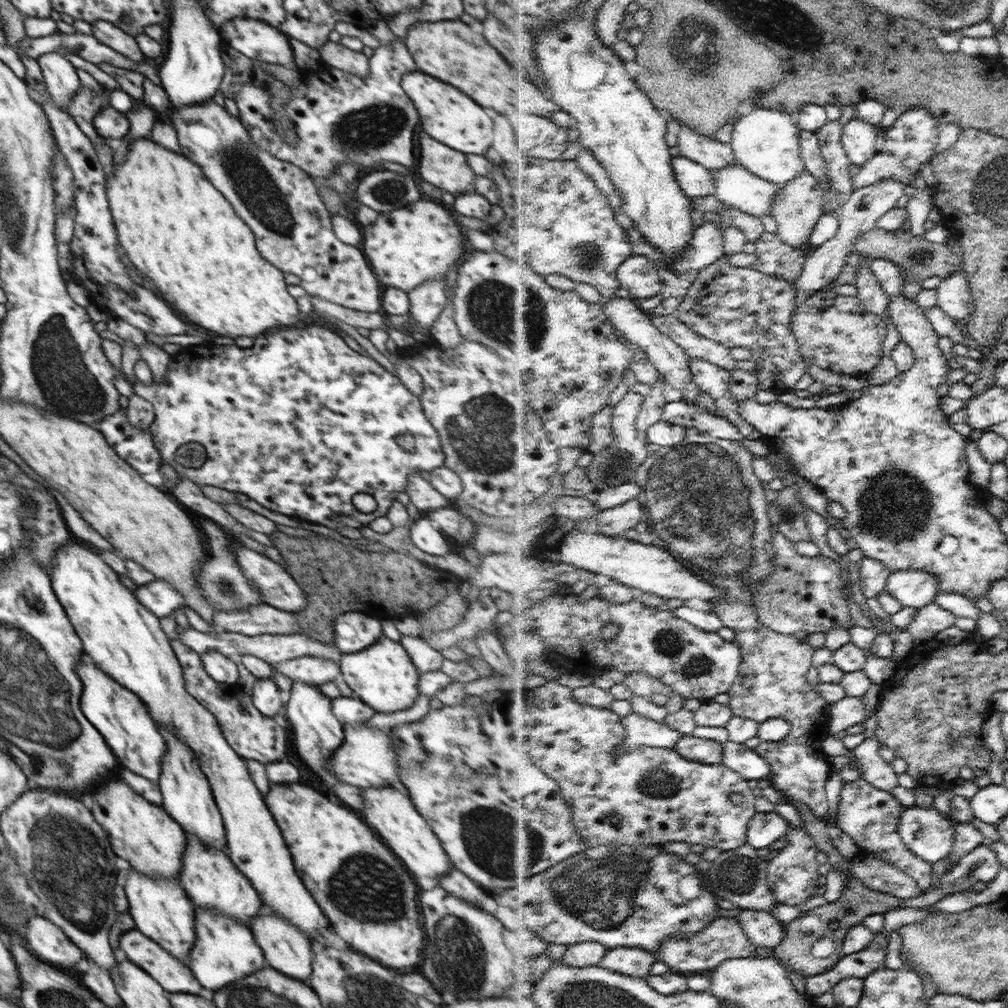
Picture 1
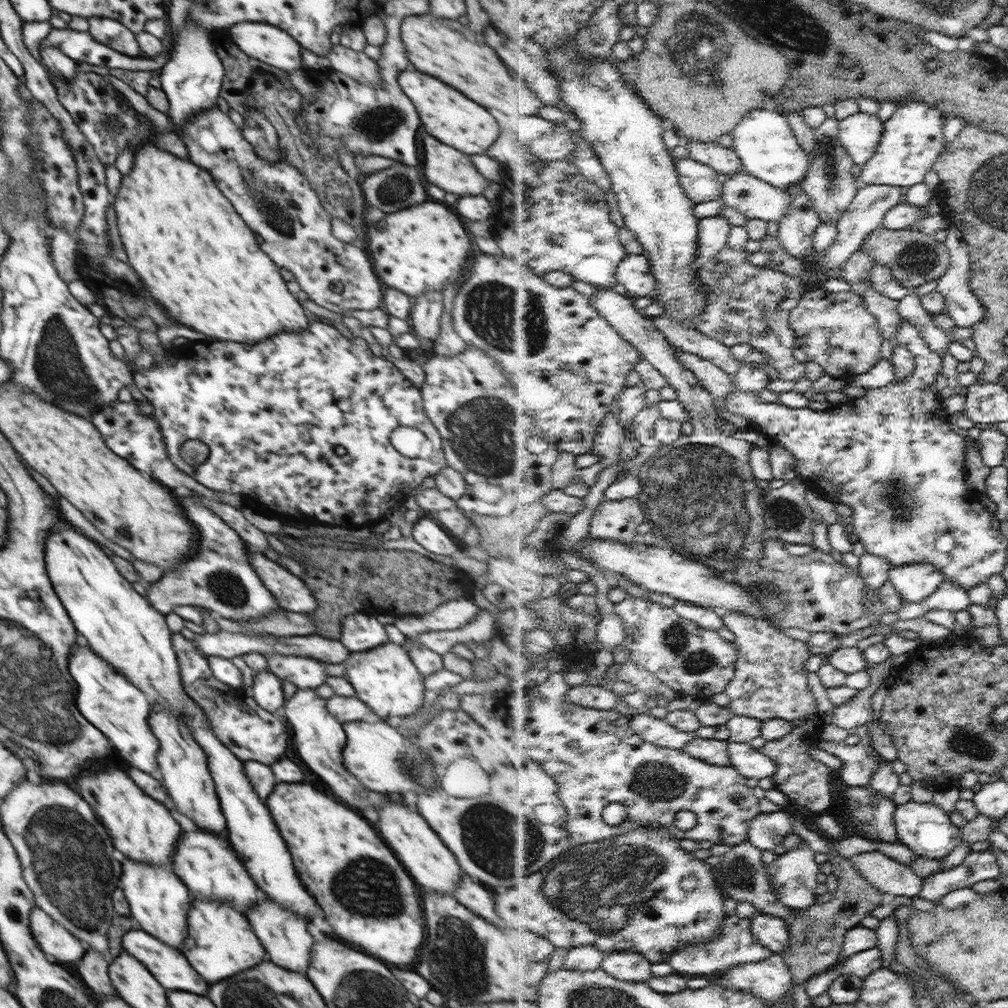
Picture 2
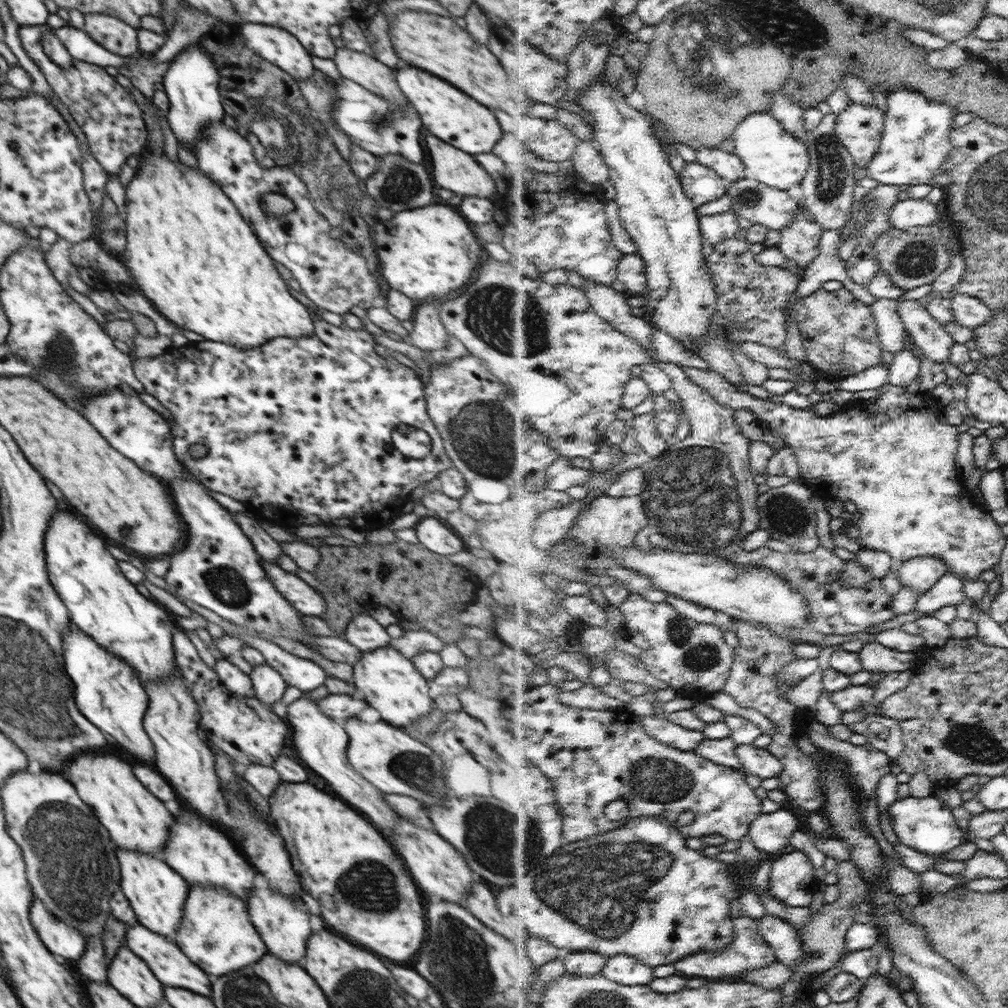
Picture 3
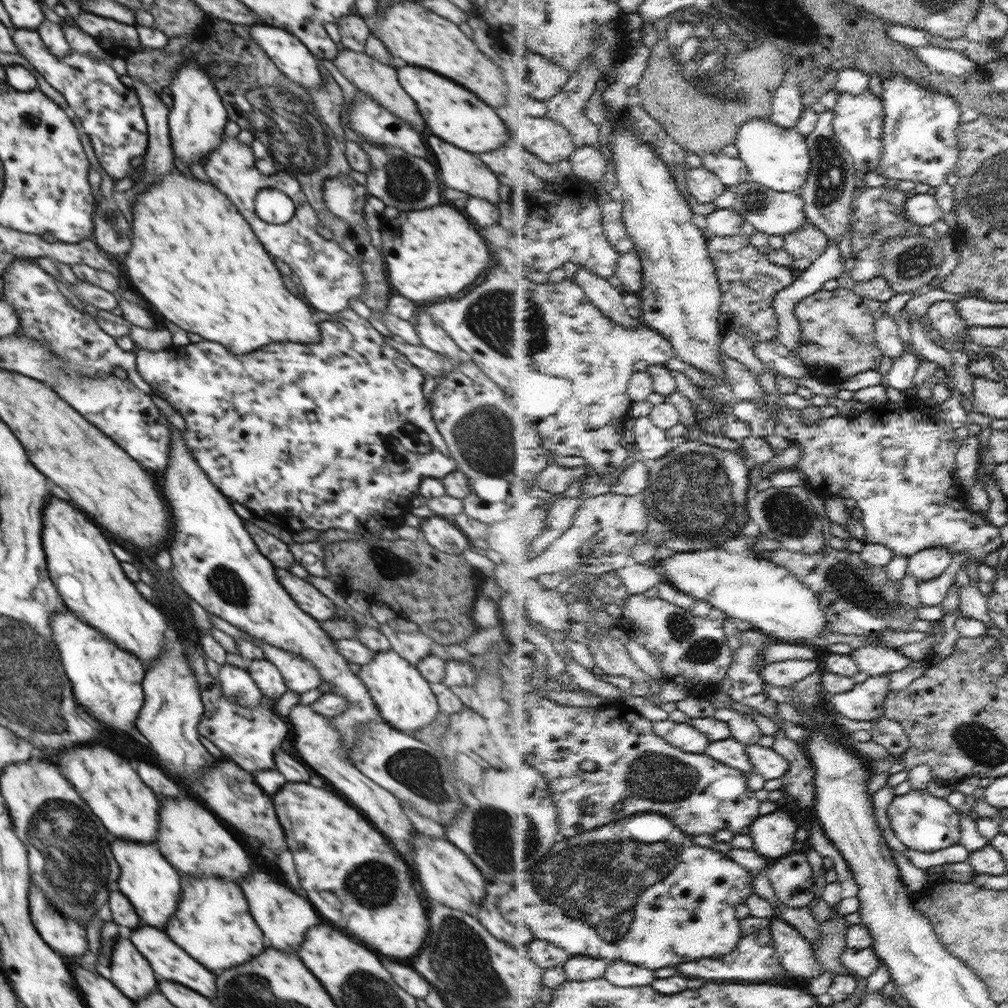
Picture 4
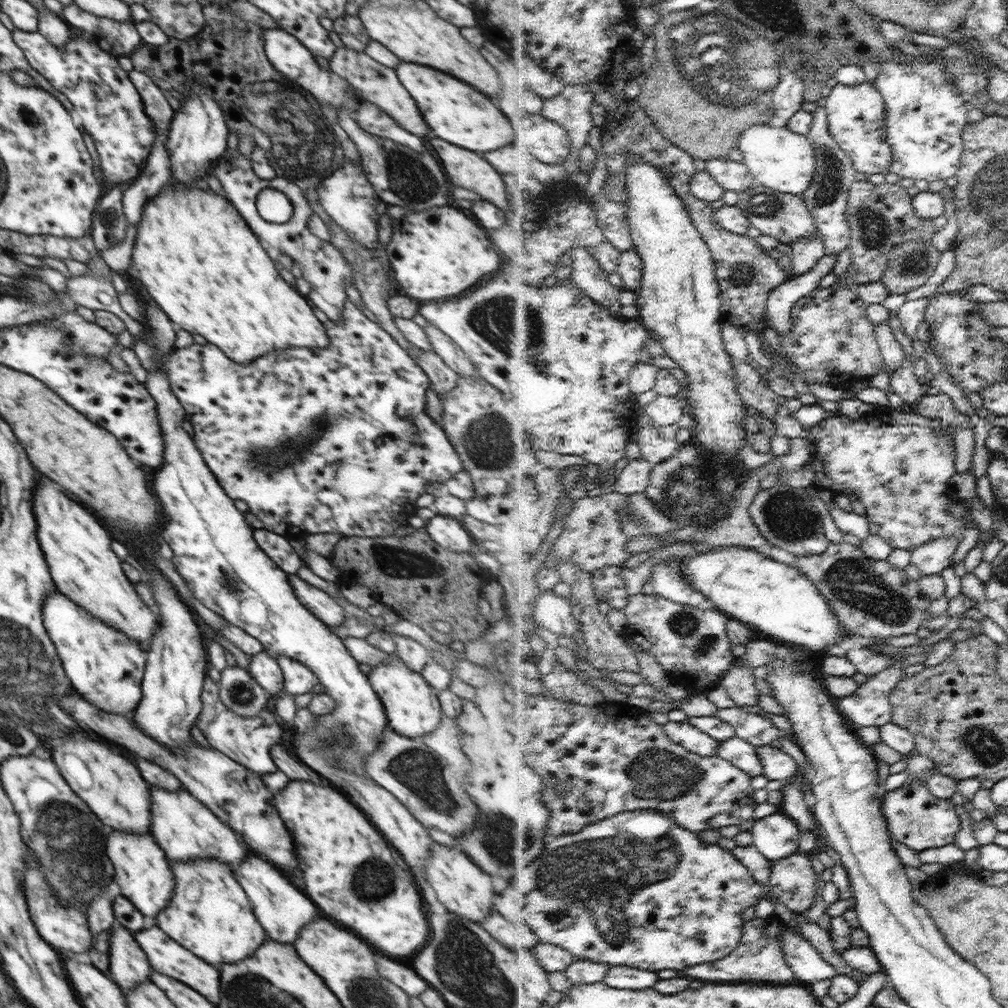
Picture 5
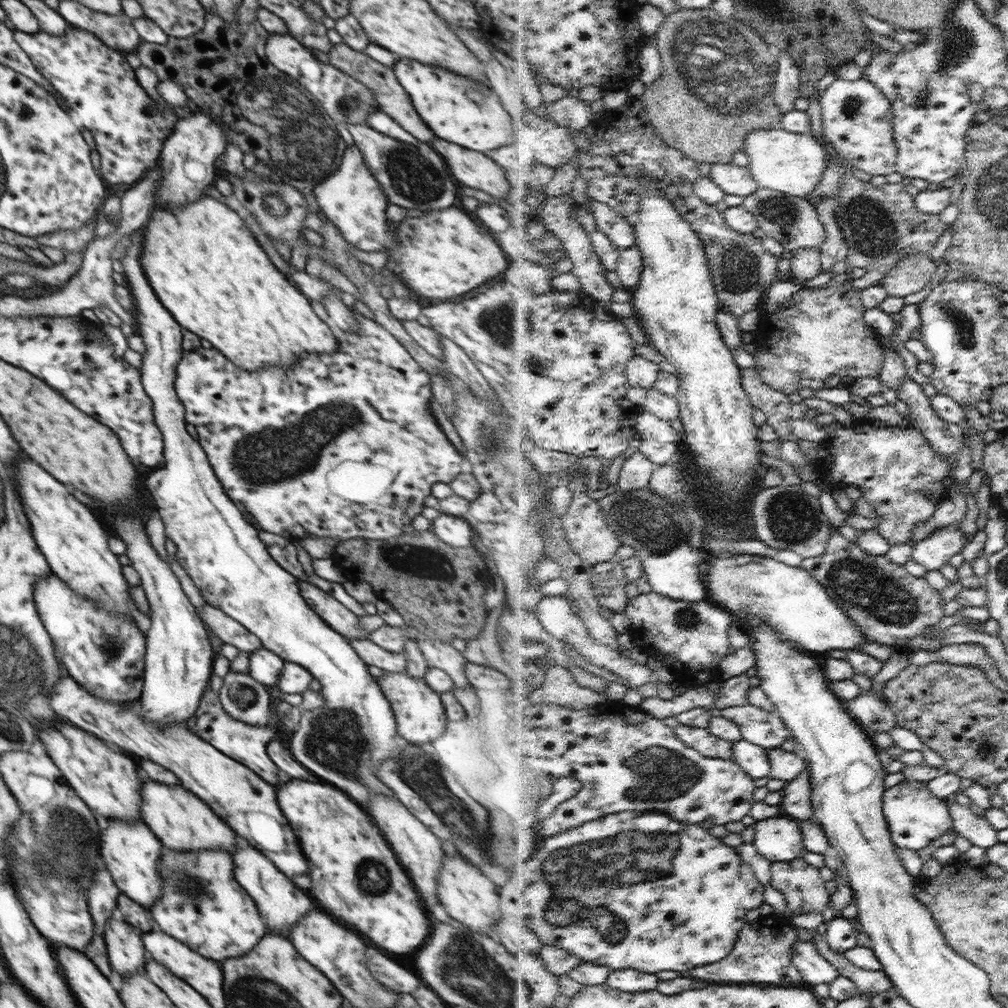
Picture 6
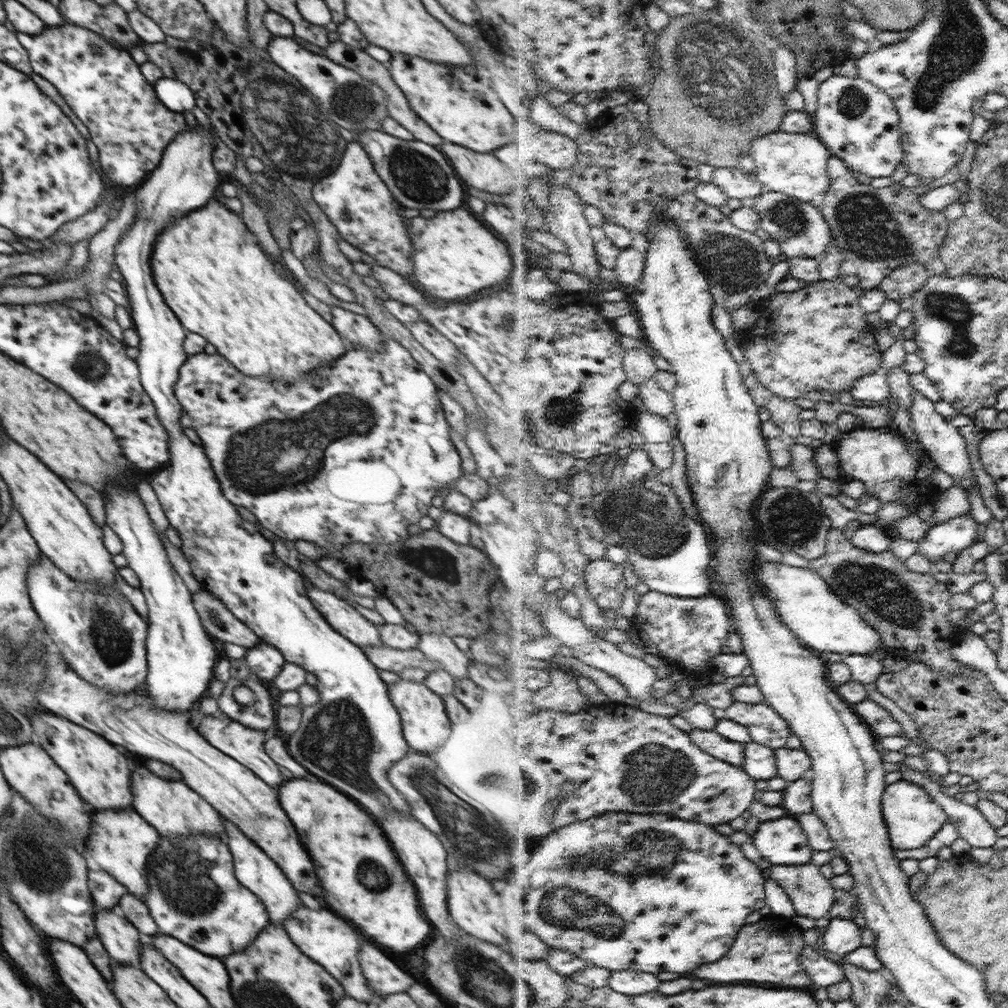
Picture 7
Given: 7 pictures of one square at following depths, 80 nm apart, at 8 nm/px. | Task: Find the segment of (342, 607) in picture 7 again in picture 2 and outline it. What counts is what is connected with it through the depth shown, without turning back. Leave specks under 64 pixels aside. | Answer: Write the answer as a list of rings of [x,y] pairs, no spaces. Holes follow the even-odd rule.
[[[248,552],[250,566],[264,586],[273,594],[282,610],[292,613],[312,613],[318,607],[313,592],[305,582],[262,553]]]

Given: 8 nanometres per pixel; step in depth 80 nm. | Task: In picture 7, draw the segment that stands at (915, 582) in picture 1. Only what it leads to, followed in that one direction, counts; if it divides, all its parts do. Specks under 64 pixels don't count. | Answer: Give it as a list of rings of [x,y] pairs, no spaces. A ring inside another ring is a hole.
[[[968,512],[958,518],[932,527],[930,534],[919,544],[922,554],[933,564],[937,560],[949,560],[974,543],[977,537],[976,519]]]

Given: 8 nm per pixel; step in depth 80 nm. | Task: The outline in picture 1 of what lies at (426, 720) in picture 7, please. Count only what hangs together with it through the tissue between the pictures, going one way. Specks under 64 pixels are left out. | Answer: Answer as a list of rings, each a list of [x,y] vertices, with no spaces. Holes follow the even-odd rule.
[[[382,635],[372,646],[360,652],[343,654],[338,663],[341,673],[340,678],[344,679],[346,684],[353,690],[354,697],[371,706],[376,712],[390,714],[390,712],[396,712],[396,710],[406,710],[418,698],[418,676],[420,673],[410,660],[406,649],[399,642],[394,642],[387,636]]]

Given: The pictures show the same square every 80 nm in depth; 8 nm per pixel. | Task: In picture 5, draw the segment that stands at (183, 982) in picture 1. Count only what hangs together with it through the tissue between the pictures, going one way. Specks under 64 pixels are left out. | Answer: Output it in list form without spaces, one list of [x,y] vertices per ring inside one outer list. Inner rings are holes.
[[[157,926],[150,929],[144,929],[134,932],[135,940],[142,947],[142,950],[148,954],[148,960],[151,968],[159,973],[171,976],[180,982],[184,982],[196,992],[205,996],[214,1006],[219,1005],[220,998],[220,970],[216,966],[210,966],[202,962],[198,956],[190,954],[190,950],[182,948],[178,942],[172,940],[163,930]]]

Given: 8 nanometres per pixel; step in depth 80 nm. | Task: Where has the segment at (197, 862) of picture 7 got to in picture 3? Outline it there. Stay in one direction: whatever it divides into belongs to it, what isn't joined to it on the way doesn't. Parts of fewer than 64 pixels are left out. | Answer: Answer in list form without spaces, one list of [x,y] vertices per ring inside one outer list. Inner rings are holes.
[[[190,884],[175,943],[206,974],[216,977],[252,964],[269,952],[250,920],[246,902],[226,889],[192,887]]]

